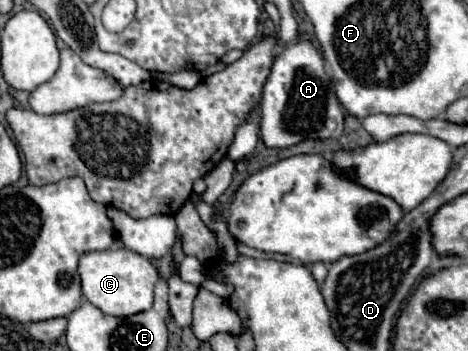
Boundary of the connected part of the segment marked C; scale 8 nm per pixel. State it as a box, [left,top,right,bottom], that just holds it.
[79,248,159,316]

